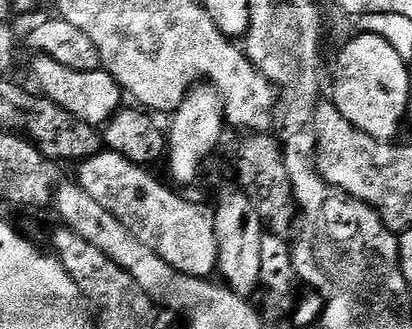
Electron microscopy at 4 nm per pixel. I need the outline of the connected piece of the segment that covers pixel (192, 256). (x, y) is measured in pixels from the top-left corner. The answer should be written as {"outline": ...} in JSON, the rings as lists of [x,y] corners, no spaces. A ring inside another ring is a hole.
{"outline":[[[101,150],[79,161],[78,168],[80,168],[78,183],[82,186],[82,190],[86,190],[86,194],[90,194],[90,198],[94,198],[94,202],[98,202],[105,210],[110,210],[110,214],[114,214],[114,218],[118,218],[118,222],[122,222],[122,226],[126,226],[126,230],[134,234],[134,238],[138,238],[140,242],[149,246],[150,250],[154,250],[168,265],[188,277],[207,279],[215,273],[219,267],[217,236],[214,234],[212,221],[207,211],[203,212],[198,205],[183,200],[176,192],[171,192],[171,190],[176,190],[169,187],[167,183],[164,185],[158,177],[151,176],[145,165],[135,164],[122,154]]]}

